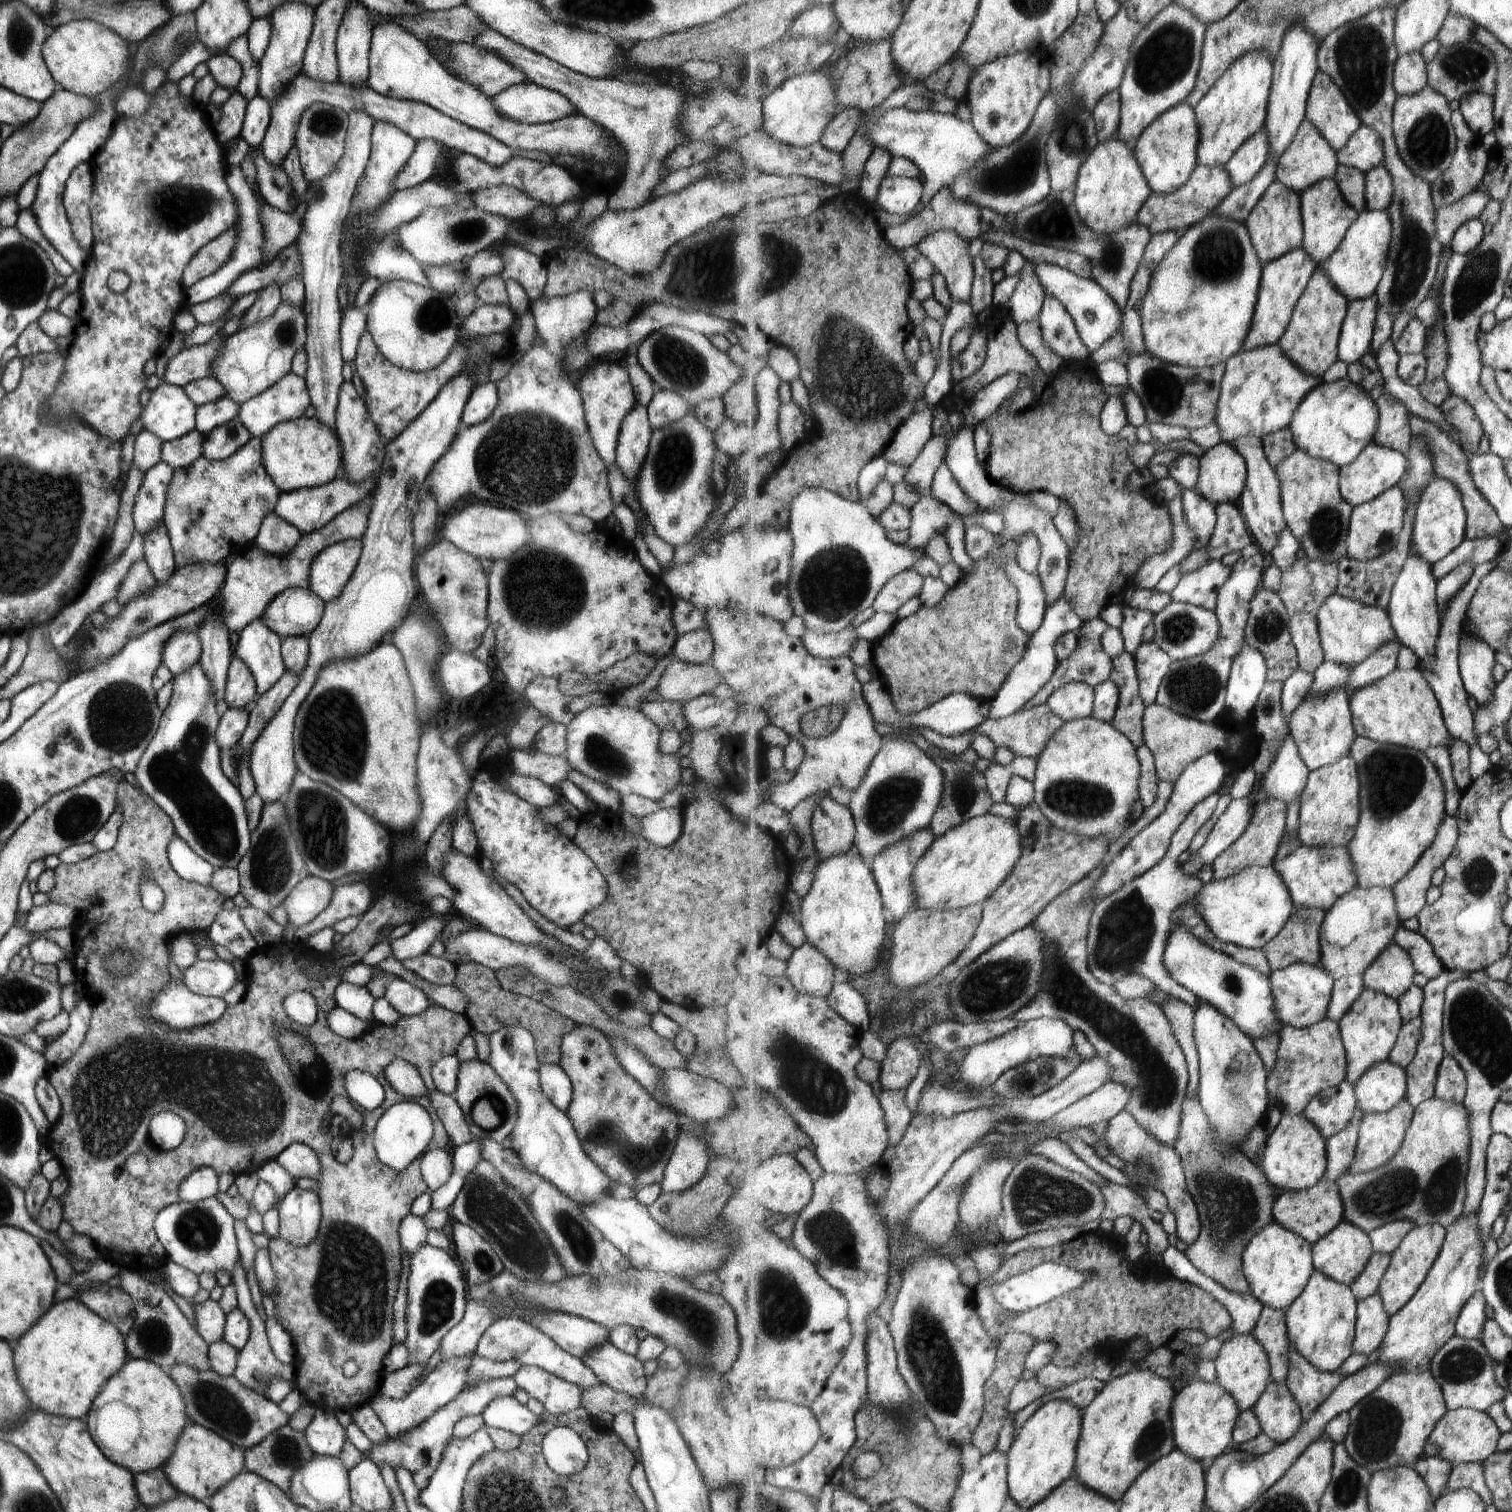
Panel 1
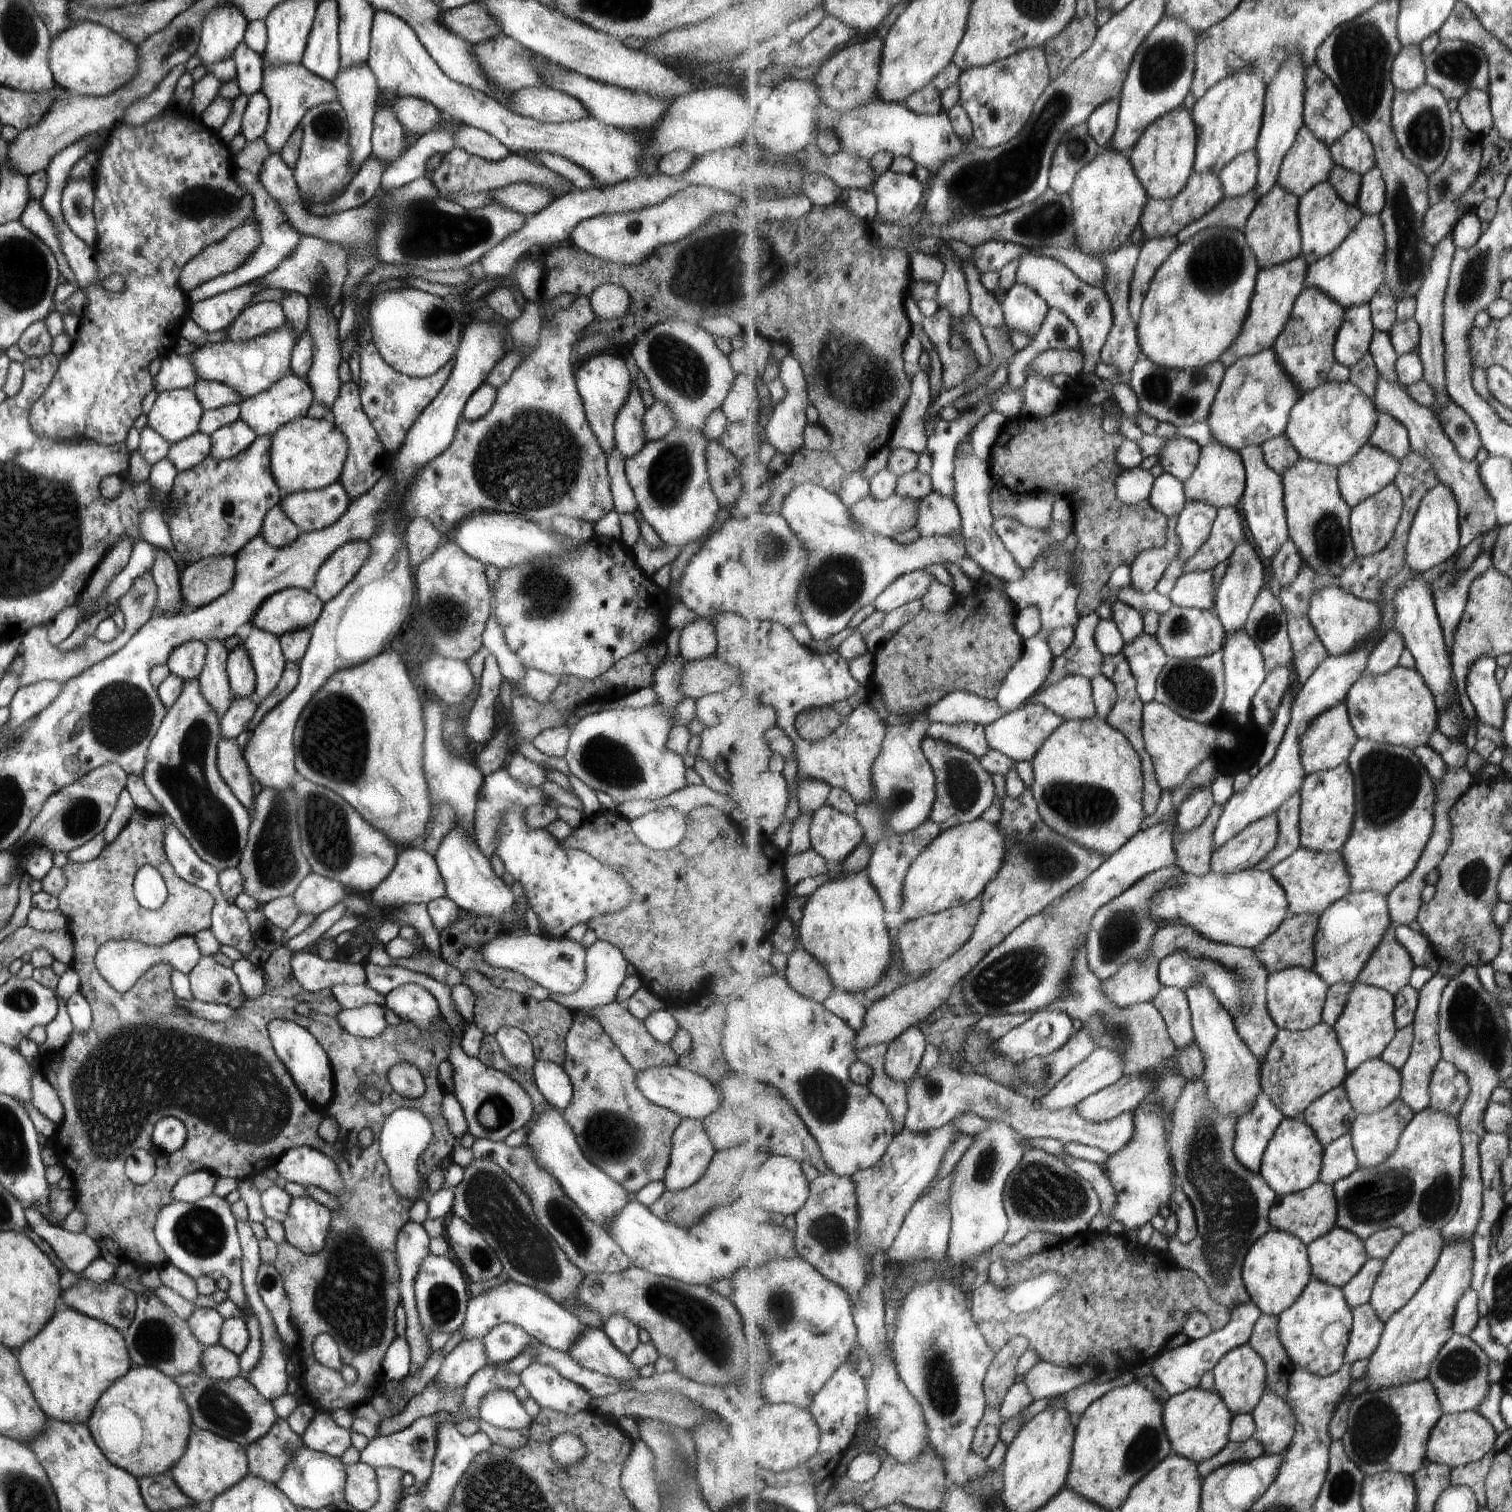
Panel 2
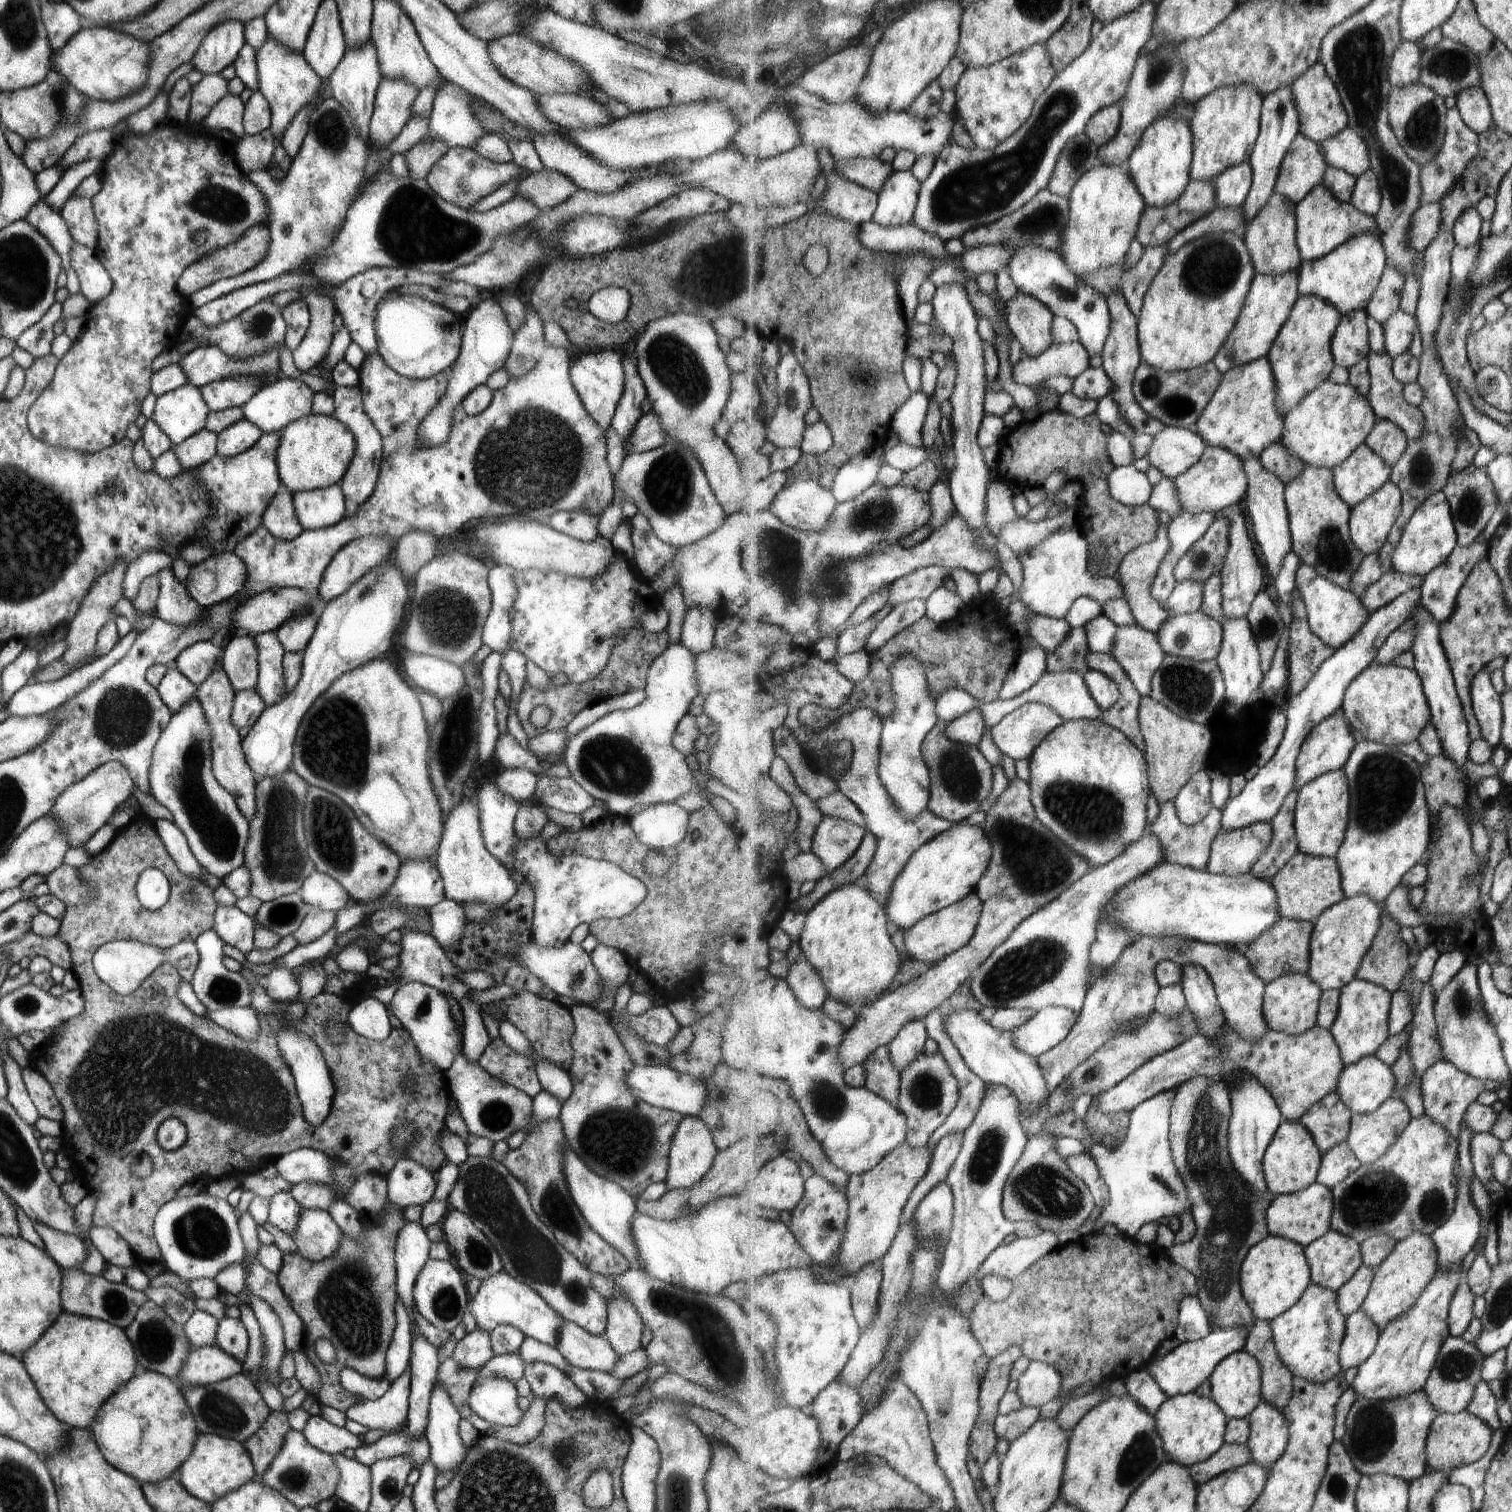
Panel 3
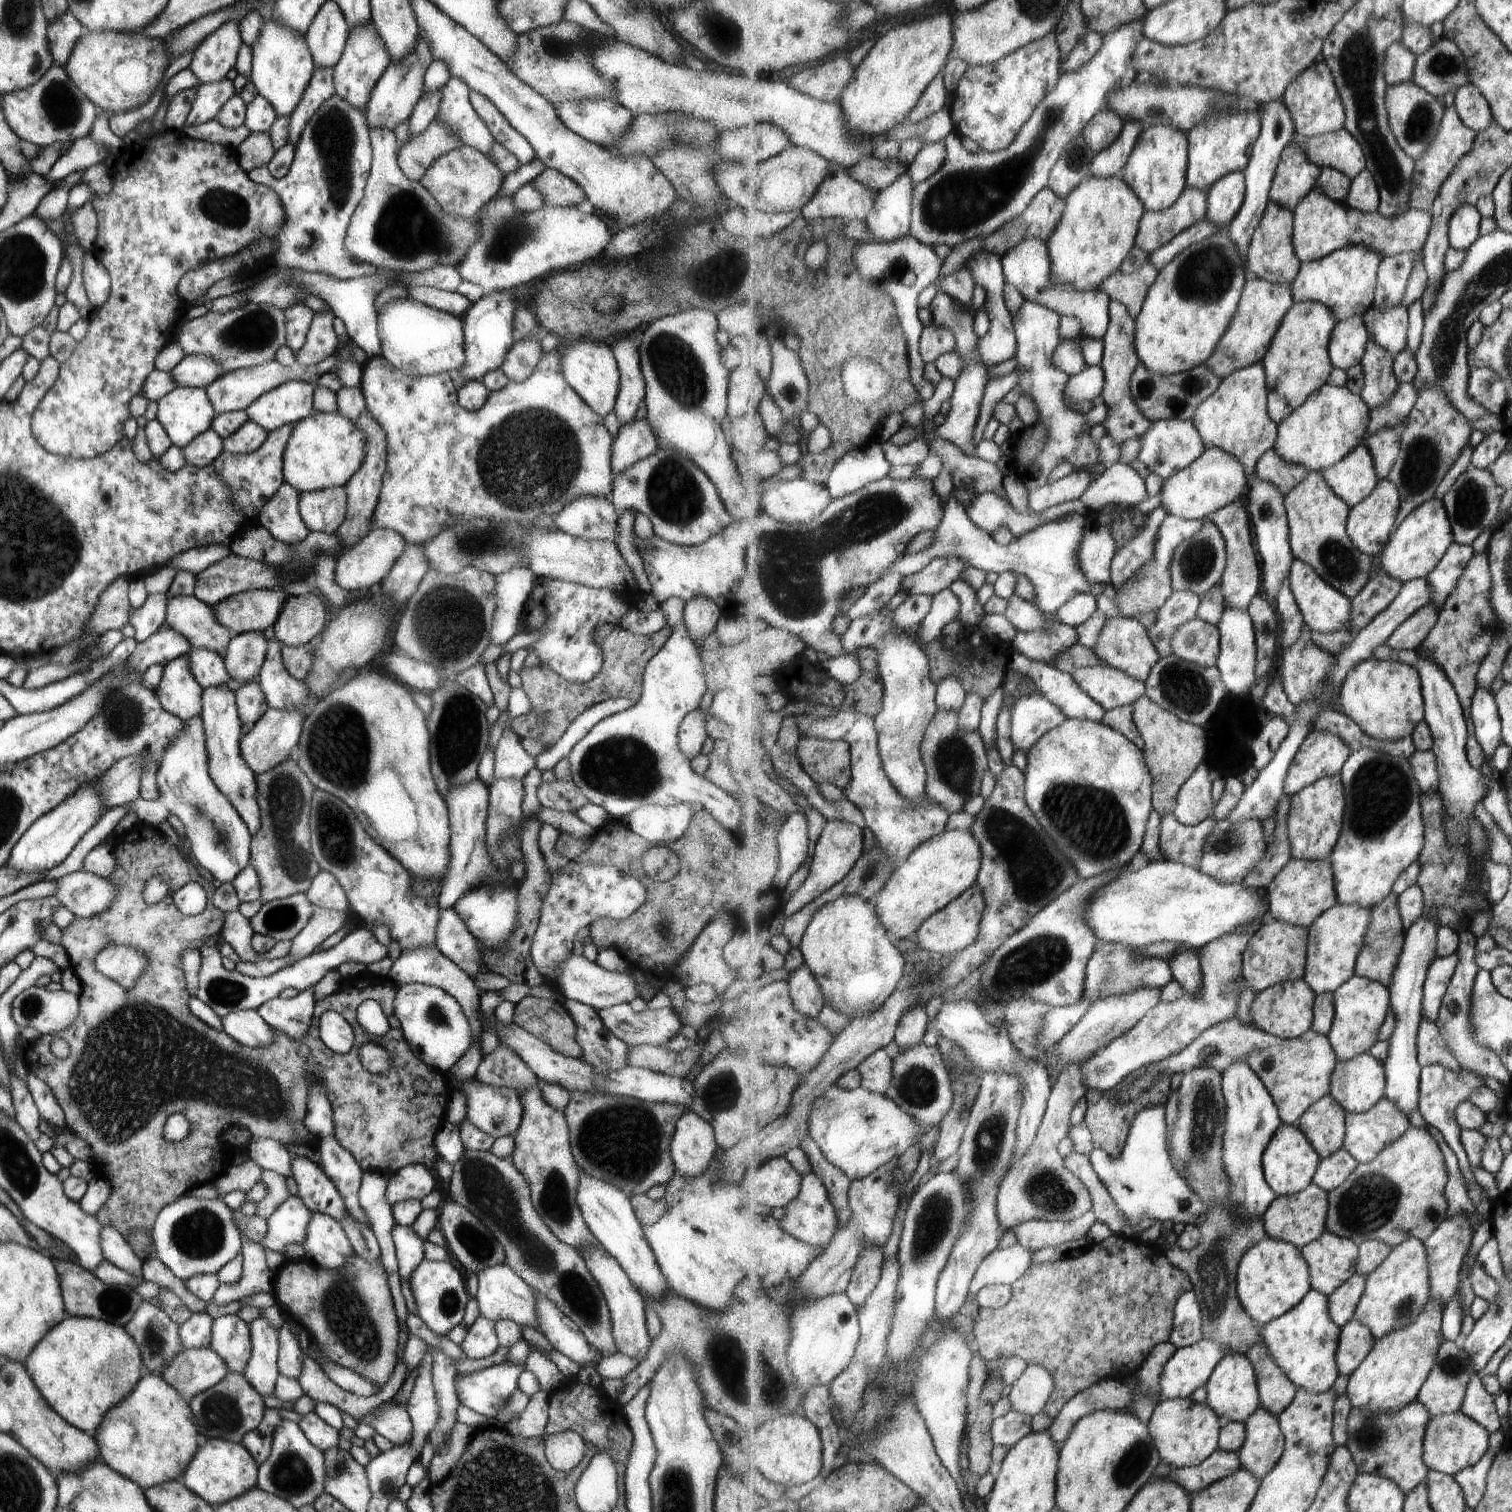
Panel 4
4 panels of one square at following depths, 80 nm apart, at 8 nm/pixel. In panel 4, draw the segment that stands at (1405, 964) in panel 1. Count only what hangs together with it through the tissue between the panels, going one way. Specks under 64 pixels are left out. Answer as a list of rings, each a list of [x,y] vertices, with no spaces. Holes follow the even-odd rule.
[[[1391,893],[1383,902],[1376,904],[1371,910],[1371,926],[1368,928],[1364,948],[1361,949],[1356,962],[1356,974],[1373,979],[1388,987],[1391,984],[1393,974],[1396,972],[1396,966],[1399,965],[1407,933],[1398,905],[1398,894]]]

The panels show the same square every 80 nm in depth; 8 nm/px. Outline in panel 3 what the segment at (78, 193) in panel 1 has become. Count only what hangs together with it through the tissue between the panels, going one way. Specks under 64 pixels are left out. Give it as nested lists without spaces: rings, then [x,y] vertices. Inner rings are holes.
[[[73,190],[58,213],[74,242],[93,249],[97,242],[98,226],[91,199],[74,198]]]

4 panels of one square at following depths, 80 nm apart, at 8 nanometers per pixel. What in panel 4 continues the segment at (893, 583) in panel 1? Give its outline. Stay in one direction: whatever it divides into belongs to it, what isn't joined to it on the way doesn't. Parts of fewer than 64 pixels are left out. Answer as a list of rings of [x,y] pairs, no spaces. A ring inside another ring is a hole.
[[[957,555],[934,558],[923,570],[906,576],[899,585],[909,594],[929,595],[934,597],[938,592],[949,589],[962,578],[962,574],[971,567],[969,561]]]

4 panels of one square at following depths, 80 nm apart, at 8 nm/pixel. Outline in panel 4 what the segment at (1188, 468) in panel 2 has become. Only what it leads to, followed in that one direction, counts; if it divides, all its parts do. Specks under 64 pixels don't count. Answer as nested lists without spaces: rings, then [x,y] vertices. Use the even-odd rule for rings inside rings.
[[[1163,419],[1154,421],[1151,428],[1140,436],[1140,451],[1137,460],[1163,480],[1171,478],[1187,468],[1207,450],[1203,439],[1191,419]]]

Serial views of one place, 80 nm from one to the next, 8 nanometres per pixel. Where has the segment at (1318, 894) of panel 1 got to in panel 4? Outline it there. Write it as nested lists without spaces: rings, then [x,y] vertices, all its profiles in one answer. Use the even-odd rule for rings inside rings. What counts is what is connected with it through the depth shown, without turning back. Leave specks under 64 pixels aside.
[[[1291,859],[1267,887],[1270,920],[1309,928],[1326,910],[1338,903],[1336,876],[1329,859],[1306,861]]]

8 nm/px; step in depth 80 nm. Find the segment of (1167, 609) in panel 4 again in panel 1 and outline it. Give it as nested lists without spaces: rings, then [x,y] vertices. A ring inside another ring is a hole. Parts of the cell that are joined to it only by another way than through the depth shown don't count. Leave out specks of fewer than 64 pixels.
[[[1215,560],[1199,568],[1197,572],[1182,576],[1179,586],[1171,593],[1173,601],[1215,611],[1221,588],[1229,582],[1231,574],[1233,574],[1233,566]]]

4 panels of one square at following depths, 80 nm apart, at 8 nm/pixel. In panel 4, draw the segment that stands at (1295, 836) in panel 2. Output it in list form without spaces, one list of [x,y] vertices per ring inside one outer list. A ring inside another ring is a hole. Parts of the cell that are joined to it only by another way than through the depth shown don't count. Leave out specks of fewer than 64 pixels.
[[[1284,794],[1276,808],[1276,841],[1269,845],[1268,853],[1264,856],[1257,870],[1248,874],[1244,886],[1252,889],[1267,888],[1274,876],[1292,859],[1292,848],[1288,837],[1288,818],[1291,797]]]

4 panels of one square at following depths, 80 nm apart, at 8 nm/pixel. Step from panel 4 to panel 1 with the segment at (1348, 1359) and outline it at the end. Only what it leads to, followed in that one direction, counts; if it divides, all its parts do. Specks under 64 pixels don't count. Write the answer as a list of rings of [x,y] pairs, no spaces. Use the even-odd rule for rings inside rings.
[[[1379,1292],[1359,1303],[1357,1317],[1353,1354],[1369,1355],[1382,1346],[1391,1326],[1391,1316],[1387,1314]]]

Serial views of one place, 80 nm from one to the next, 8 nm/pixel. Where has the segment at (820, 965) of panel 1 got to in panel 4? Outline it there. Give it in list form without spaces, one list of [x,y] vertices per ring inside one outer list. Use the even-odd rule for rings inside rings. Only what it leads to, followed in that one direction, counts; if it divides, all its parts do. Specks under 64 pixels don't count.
[[[804,962],[787,981],[795,1008],[807,1018],[817,1019],[827,1002],[809,965]]]

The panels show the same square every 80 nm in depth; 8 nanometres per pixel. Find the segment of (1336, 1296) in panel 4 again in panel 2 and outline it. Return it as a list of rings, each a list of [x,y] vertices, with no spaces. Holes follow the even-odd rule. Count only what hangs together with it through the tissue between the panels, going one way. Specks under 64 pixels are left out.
[[[1369,1259],[1360,1273],[1342,1289],[1347,1295],[1348,1305],[1355,1310],[1370,1302],[1374,1286],[1384,1269],[1384,1261]]]

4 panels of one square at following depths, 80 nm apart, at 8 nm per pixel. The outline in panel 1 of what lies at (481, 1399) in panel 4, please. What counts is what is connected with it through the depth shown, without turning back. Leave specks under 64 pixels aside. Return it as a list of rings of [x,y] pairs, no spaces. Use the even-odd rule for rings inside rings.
[[[499,1396],[493,1398],[480,1413],[485,1427],[505,1430],[519,1436],[526,1434],[543,1418],[535,1416],[533,1412],[516,1401],[513,1396]]]

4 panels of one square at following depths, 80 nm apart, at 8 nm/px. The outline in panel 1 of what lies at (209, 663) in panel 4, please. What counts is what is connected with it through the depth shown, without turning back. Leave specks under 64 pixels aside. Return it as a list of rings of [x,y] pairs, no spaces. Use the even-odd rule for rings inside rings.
[[[173,632],[161,648],[161,665],[171,672],[172,676],[183,672],[191,664],[199,661],[201,646],[193,632]]]

